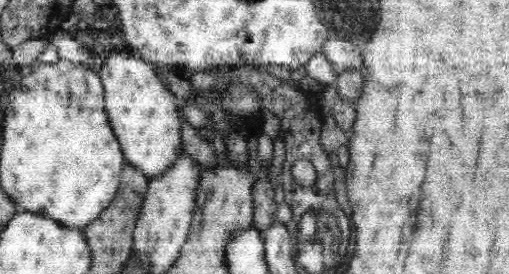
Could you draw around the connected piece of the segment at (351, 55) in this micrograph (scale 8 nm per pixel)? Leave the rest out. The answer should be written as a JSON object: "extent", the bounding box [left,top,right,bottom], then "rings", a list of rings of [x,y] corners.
{"extent":[321,34,364,74],"rings":[[[333,34],[326,38],[321,52],[324,53],[337,74],[361,69],[364,66],[361,47]]]}

